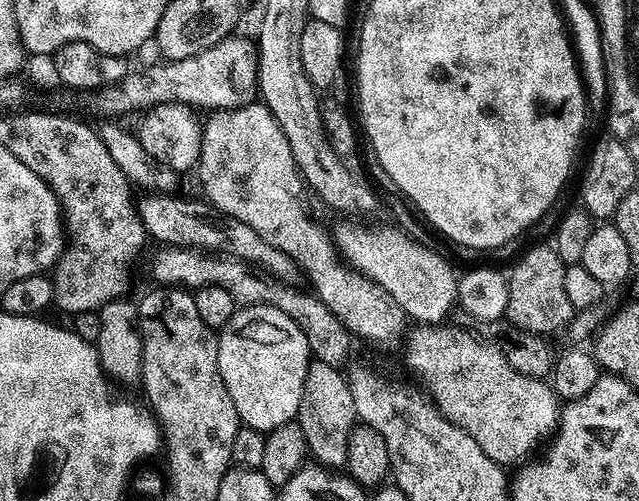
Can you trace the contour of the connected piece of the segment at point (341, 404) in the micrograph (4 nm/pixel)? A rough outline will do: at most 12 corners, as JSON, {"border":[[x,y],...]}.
{"border":[[311,362],[297,422],[315,464],[345,468],[356,424],[349,378]]}

